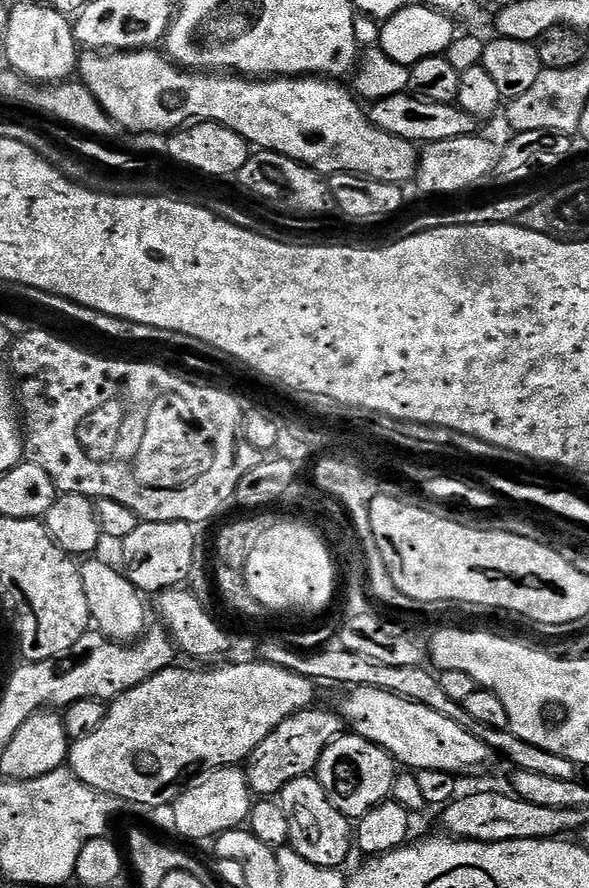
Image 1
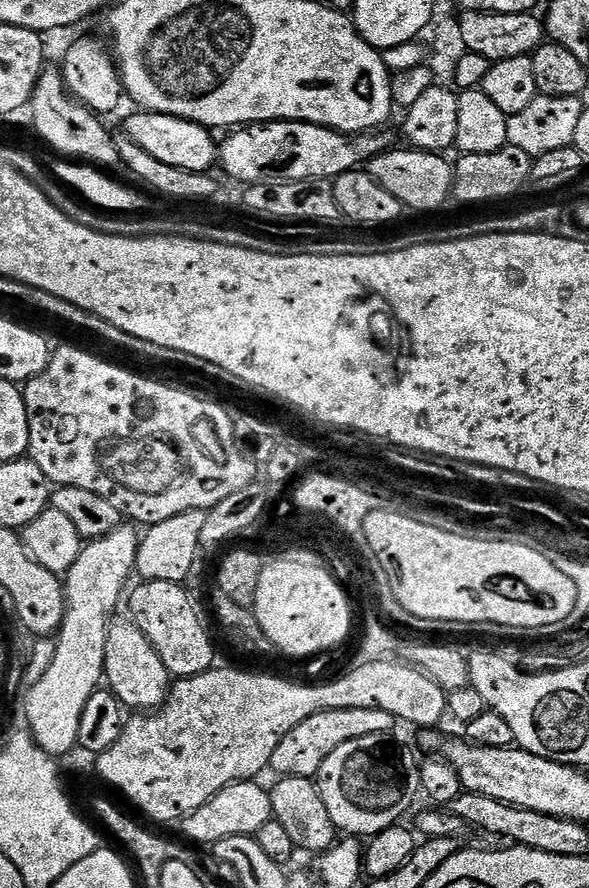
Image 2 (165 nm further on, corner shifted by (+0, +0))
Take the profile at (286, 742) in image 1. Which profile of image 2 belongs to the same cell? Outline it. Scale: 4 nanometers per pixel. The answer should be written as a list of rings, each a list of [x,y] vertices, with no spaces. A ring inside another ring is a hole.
[[[350,708],[319,712],[306,718],[306,722],[298,722],[298,726],[294,726],[294,730],[287,732],[282,742],[278,742],[272,755],[271,771],[276,771],[275,775],[280,778],[297,776],[312,780],[320,772],[322,762],[326,762],[326,758],[330,758],[330,754],[334,754],[334,750],[338,750],[342,742],[350,742],[354,738],[366,738],[370,734],[388,734],[393,731],[392,727],[397,727],[397,724],[396,717],[386,714],[386,710]]]

